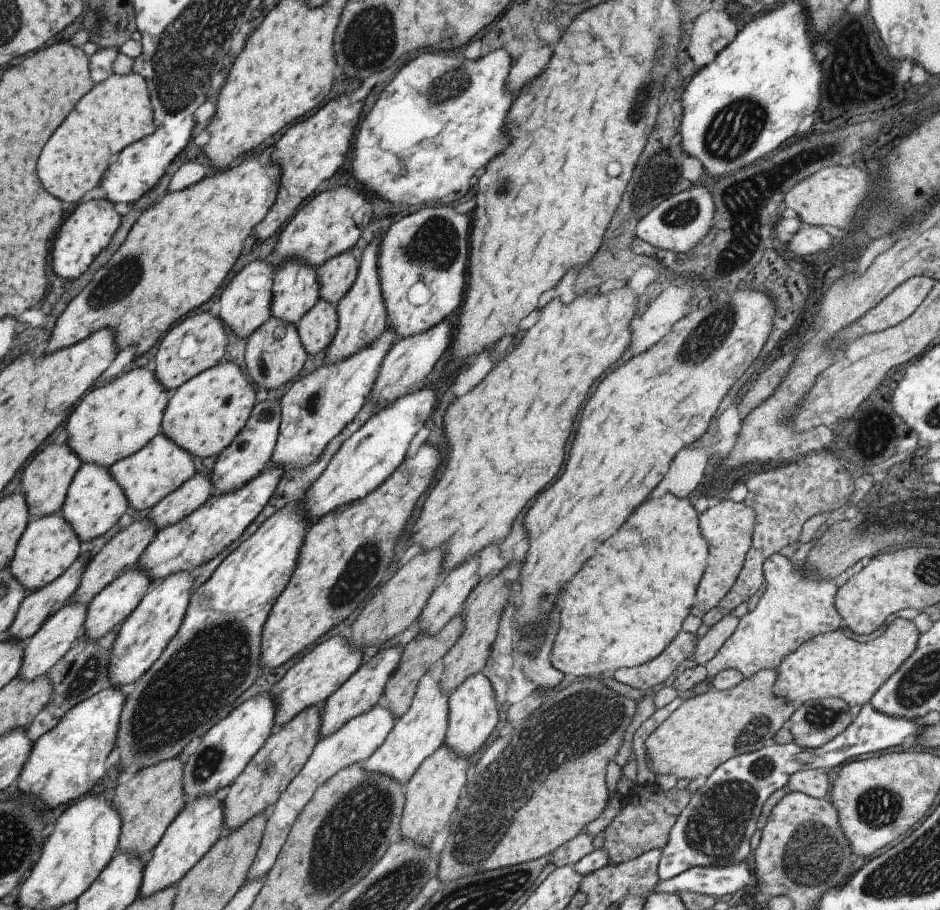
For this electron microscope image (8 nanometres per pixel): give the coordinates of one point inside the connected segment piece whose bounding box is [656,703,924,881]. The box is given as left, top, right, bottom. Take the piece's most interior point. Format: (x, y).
(713, 829)

